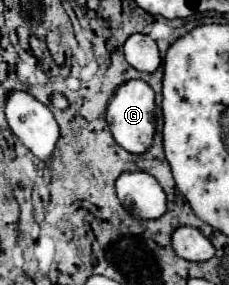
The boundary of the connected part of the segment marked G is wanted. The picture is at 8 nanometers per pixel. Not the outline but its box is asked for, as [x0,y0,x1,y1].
[107,79,157,155]

